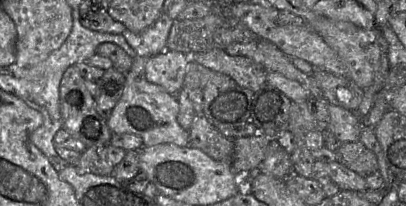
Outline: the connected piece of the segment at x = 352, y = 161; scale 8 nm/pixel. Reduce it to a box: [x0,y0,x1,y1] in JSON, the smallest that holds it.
[336,141,378,177]

